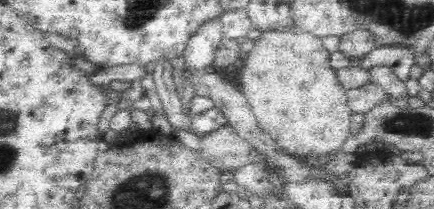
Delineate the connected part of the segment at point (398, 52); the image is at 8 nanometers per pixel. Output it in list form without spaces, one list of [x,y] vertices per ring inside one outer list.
[[[397,46],[377,47],[369,53],[363,61],[359,61],[357,65],[369,69],[372,65],[383,64],[390,67],[399,76],[403,83],[407,83],[410,78],[411,64],[416,63],[415,57],[410,57],[408,49]]]

